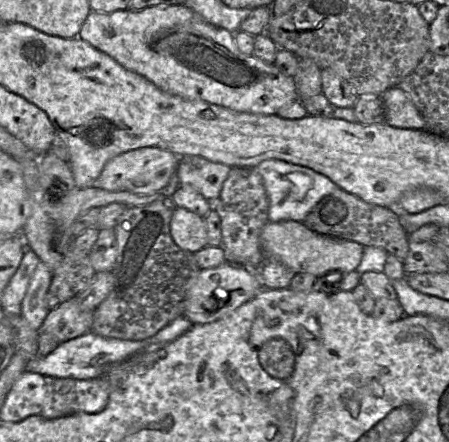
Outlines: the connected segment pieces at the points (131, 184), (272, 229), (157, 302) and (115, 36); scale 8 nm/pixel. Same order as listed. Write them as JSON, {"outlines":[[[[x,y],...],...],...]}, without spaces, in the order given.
{"outlines":[[[[157,147],[130,150],[110,159],[99,175],[96,185],[107,191],[130,191],[135,194],[152,194],[165,188],[176,173],[180,157]]],[[[286,220],[270,222],[260,234],[260,244],[266,259],[274,259],[297,273],[322,277],[329,272],[349,273],[360,265],[364,247],[353,241],[340,240],[314,233],[301,222]]],[[[163,196],[150,204],[125,209],[114,227],[117,240],[117,258],[113,268],[115,285],[94,310],[89,332],[108,338],[144,340],[183,314],[189,283],[201,269],[196,265],[193,253],[182,250],[171,236],[170,223],[175,208],[172,198]]],[[[161,4],[111,13],[91,11],[78,37],[111,56],[124,68],[144,76],[162,91],[188,100],[205,101],[237,112],[274,115],[283,106],[299,99],[294,77],[281,73],[273,63],[243,54],[235,43],[233,32],[209,23],[185,4]]]]}

